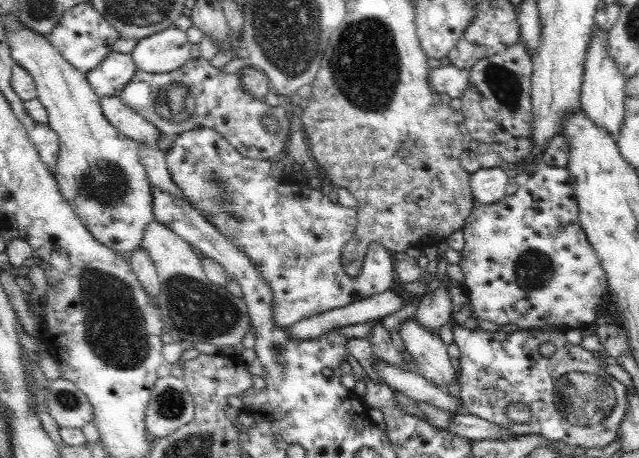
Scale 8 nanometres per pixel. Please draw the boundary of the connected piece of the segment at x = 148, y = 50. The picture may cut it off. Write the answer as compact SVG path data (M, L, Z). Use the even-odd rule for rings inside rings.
M171 26L138 41L131 54L139 71L171 73L192 59L191 49L187 33Z

